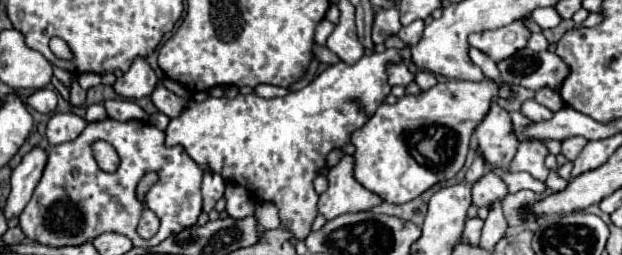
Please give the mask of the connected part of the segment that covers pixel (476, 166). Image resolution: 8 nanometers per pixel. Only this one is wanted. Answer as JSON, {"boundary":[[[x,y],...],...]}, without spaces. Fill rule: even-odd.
{"boundary":[[[475,147],[475,159],[471,163],[471,167],[467,169],[467,183],[475,183],[479,177],[483,177],[487,173],[487,163],[483,161],[483,153],[479,153],[479,147]]]}

